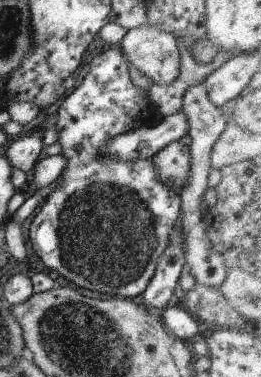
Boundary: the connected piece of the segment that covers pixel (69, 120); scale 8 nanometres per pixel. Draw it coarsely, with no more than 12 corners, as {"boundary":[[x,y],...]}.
{"boundary":[[108,49],[56,111],[67,159],[28,227],[76,287],[137,300],[179,217],[152,158],[111,137],[154,125]]}

